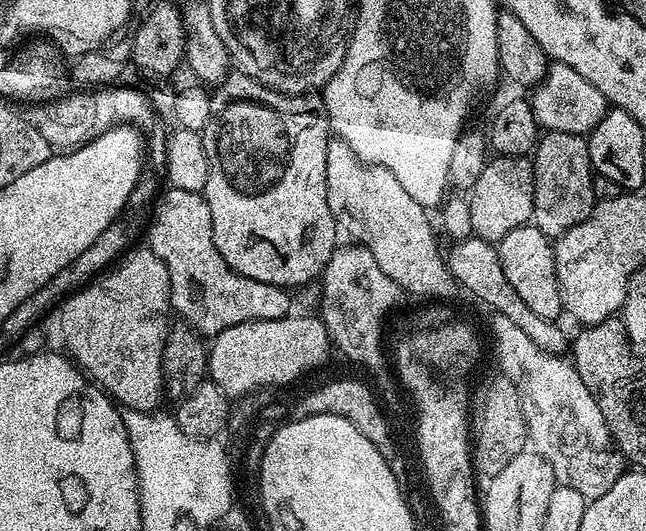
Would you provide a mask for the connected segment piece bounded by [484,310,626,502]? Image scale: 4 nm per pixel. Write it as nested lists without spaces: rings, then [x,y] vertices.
[[[485,311],[484,320],[488,323],[488,332],[496,343],[496,360],[500,363],[499,371],[518,390],[522,400],[522,414],[526,418],[528,439],[531,447],[546,462],[550,462],[550,470],[554,470],[554,478],[559,486],[570,486],[570,490],[578,490],[584,499],[591,502],[597,500],[626,471],[626,461],[619,448],[612,443],[612,435],[606,426],[606,418],[602,418],[602,410],[598,410],[598,402],[594,402],[591,390],[578,378],[575,368],[563,355],[544,352],[534,342],[530,342],[530,334],[525,334],[506,314]]]

